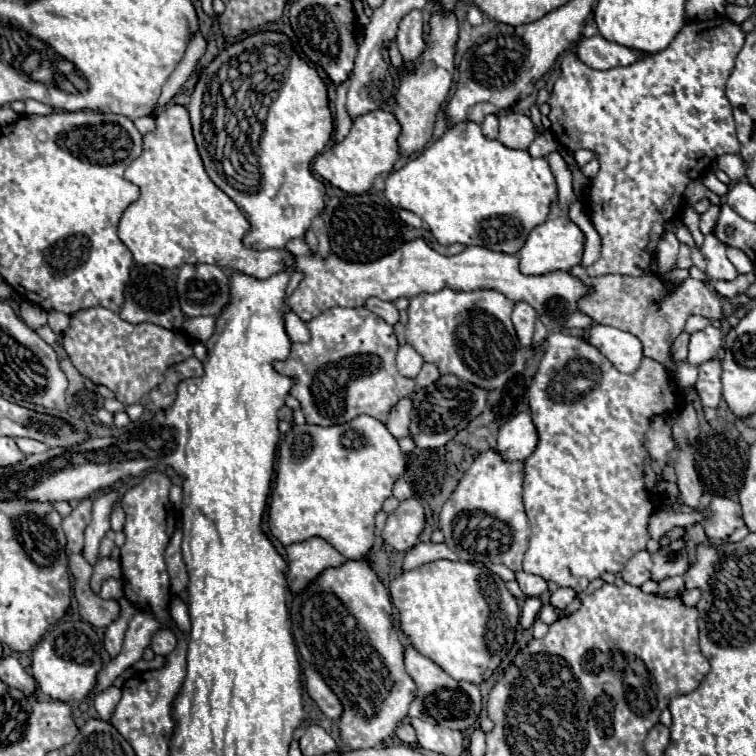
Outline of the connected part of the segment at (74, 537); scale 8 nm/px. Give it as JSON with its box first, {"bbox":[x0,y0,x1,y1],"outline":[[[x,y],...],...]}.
{"bbox":[62,500,92,552],"outline":[[[82,500],[64,520],[62,528],[68,540],[68,552],[80,552],[84,546],[84,530],[92,518],[92,500]]]}

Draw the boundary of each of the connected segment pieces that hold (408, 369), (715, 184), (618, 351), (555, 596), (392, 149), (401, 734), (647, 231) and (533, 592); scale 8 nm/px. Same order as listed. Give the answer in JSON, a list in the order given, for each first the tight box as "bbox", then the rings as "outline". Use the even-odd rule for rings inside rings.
[{"bbox":[396,346,424,378],"outline":[[[402,346],[398,350],[396,364],[398,364],[398,372],[404,378],[416,378],[422,364],[424,364],[424,360],[420,358],[420,354],[416,354],[416,350],[412,350],[412,346]]]},{"bbox":[702,171,729,196],"outline":[[[707,171],[702,177],[702,183],[713,193],[723,196],[729,191],[728,185],[720,182],[713,171]]]},{"bbox":[588,324,644,374],"outline":[[[594,324],[590,328],[588,342],[596,346],[620,372],[632,374],[634,370],[638,370],[644,358],[642,342],[630,332],[624,332],[612,326]]]},{"bbox":[550,588,576,610],"outline":[[[558,588],[556,592],[550,594],[550,604],[552,604],[554,608],[564,610],[564,608],[574,600],[574,596],[576,596],[576,592],[574,592],[572,588]]]},{"bbox":[312,110,400,194],"outline":[[[384,110],[366,112],[354,118],[350,134],[342,142],[334,144],[330,150],[320,152],[314,158],[312,166],[332,186],[348,194],[364,194],[372,188],[374,180],[382,172],[388,174],[394,162],[398,160],[398,136],[400,136],[400,124],[392,112],[384,112]]]},{"bbox":[396,724,416,744],"outline":[[[400,724],[396,728],[396,736],[404,742],[404,744],[416,744],[416,732],[410,724]]]},{"bbox":[550,18,746,276],"outline":[[[728,18],[712,22],[688,22],[674,42],[656,54],[650,54],[632,66],[612,70],[594,70],[574,52],[562,58],[560,76],[550,96],[552,134],[558,144],[576,152],[580,148],[598,154],[600,170],[591,180],[588,191],[588,214],[602,238],[602,256],[586,268],[588,276],[624,274],[642,276],[656,256],[656,244],[664,234],[664,222],[680,218],[684,210],[684,190],[690,180],[700,178],[704,170],[722,154],[738,154],[740,142],[734,130],[732,106],[726,98],[726,80],[734,70],[738,52],[746,34],[740,24]]]},{"bbox":[516,572,548,596],"outline":[[[516,572],[516,580],[524,592],[524,596],[540,596],[548,590],[548,584],[544,578],[536,576],[536,574],[528,574],[528,572]]]}]

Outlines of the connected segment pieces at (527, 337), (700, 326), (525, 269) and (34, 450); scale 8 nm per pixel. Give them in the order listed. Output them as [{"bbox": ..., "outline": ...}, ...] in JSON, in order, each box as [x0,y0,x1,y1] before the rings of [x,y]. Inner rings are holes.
[{"bbox":[512,302,536,346],"outline":[[[516,302],[512,310],[512,322],[516,328],[516,334],[520,338],[522,346],[530,346],[532,334],[534,334],[534,322],[536,322],[536,310],[526,302]]]},{"bbox":[686,316,718,334],"outline":[[[690,316],[688,318],[688,322],[686,322],[686,332],[688,334],[692,334],[692,332],[698,332],[698,330],[704,330],[706,326],[710,326],[710,324],[716,324],[718,320],[710,320],[710,318],[704,318],[704,316]]]},{"bbox":[518,212,584,276],"outline":[[[562,212],[556,218],[548,218],[544,224],[532,230],[524,248],[518,252],[520,272],[534,276],[548,274],[552,270],[570,270],[572,266],[582,262],[582,252],[584,252],[584,232],[568,218],[566,212]]]},{"bbox":[16,438,48,454],"outline":[[[16,438],[16,444],[20,446],[20,450],[24,454],[42,454],[44,450],[48,450],[46,444],[42,444],[38,440],[32,440],[32,438]]]}]

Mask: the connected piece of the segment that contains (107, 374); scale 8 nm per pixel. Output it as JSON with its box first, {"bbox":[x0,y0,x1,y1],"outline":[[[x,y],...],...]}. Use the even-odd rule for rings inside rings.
{"bbox":[62,306,192,406],"outline":[[[94,306],[94,308],[74,312],[70,316],[70,328],[62,336],[62,346],[68,352],[72,364],[80,370],[80,374],[88,376],[94,384],[104,384],[106,388],[110,388],[114,392],[114,396],[124,406],[138,404],[144,394],[148,394],[152,388],[156,388],[162,382],[164,370],[168,366],[172,366],[176,362],[182,362],[184,358],[192,356],[192,346],[182,336],[182,332],[166,330],[158,324],[146,324],[146,322],[144,324],[130,324],[130,322],[122,320],[116,312],[106,310],[102,306]]]}

